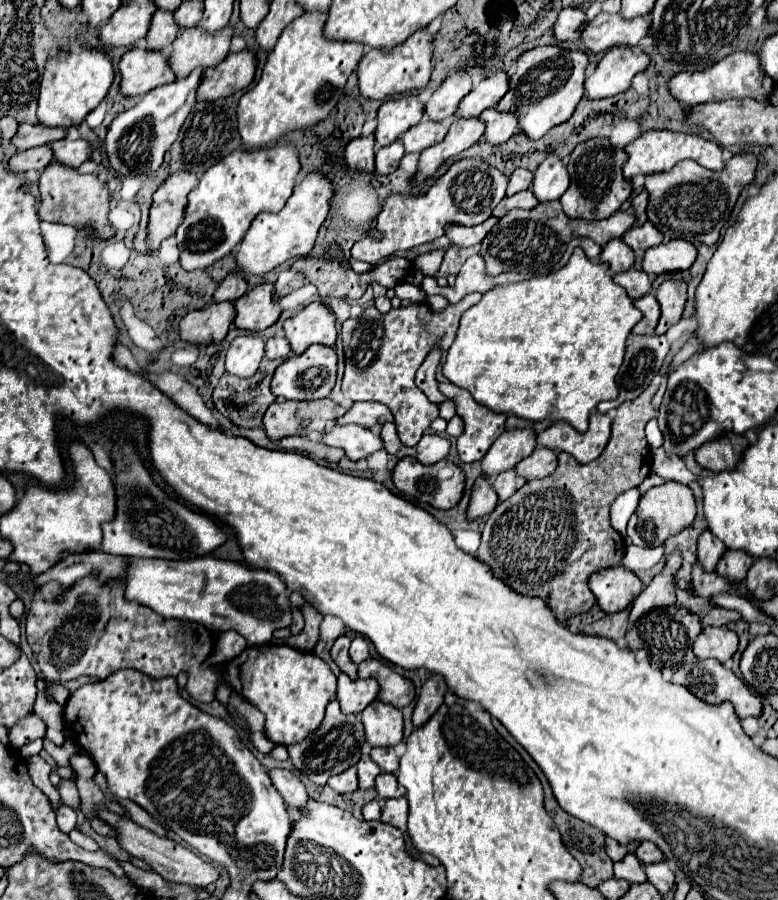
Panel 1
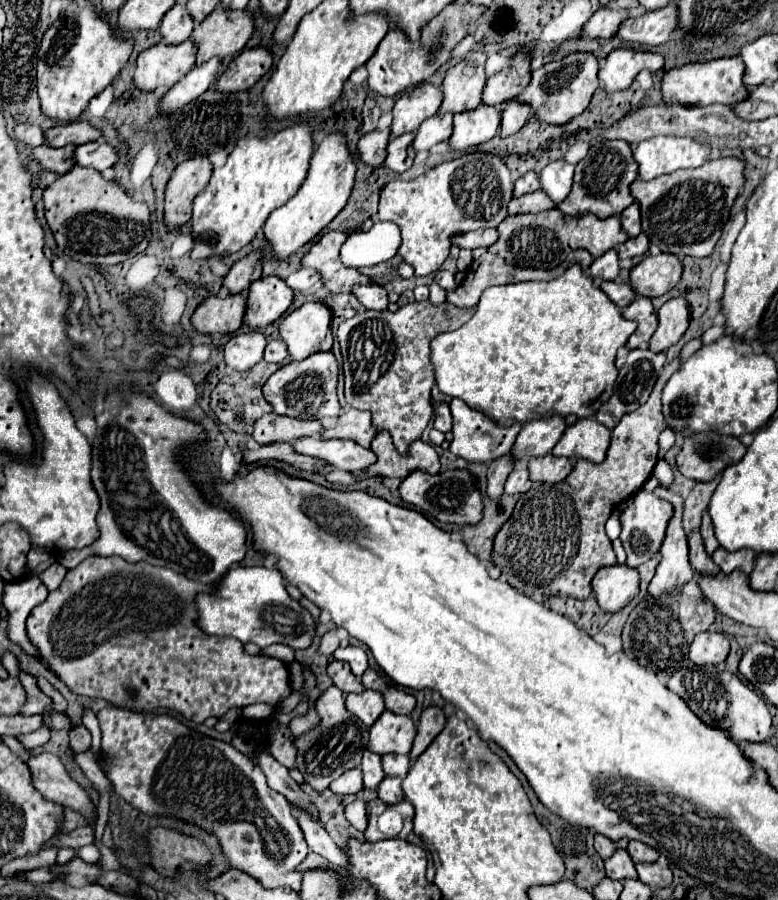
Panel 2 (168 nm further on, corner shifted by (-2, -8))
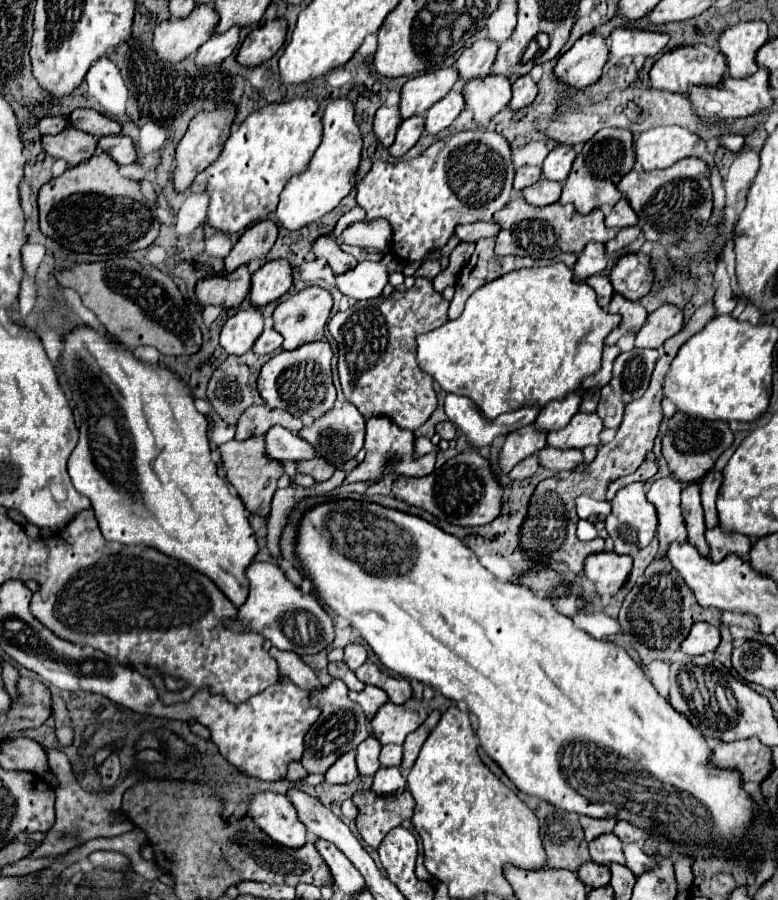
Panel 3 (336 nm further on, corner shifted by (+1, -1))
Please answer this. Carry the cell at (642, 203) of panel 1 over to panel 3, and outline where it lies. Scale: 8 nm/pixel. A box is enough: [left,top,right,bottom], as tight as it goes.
[606,197,638,229]

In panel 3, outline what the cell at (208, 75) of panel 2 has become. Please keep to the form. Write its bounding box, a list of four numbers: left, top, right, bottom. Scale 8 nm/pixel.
[194,27,240,67]

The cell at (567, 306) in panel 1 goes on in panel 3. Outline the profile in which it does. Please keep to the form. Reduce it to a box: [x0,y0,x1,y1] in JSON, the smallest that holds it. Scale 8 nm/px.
[418,263,622,419]

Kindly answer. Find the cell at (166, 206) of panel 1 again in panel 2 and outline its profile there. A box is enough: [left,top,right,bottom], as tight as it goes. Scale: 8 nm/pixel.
[165,154,213,230]

